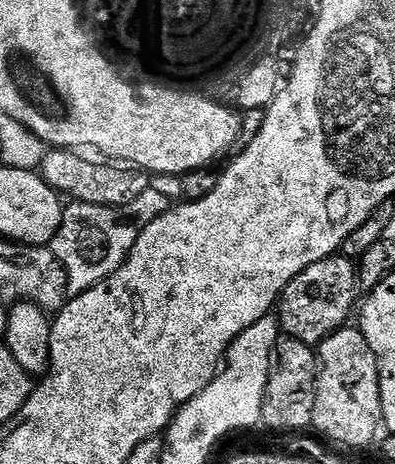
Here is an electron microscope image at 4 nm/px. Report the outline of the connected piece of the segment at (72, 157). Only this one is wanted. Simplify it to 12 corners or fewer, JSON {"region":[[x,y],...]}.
{"region":[[47,149],[40,176],[75,202],[123,206],[151,175],[117,160]]}

